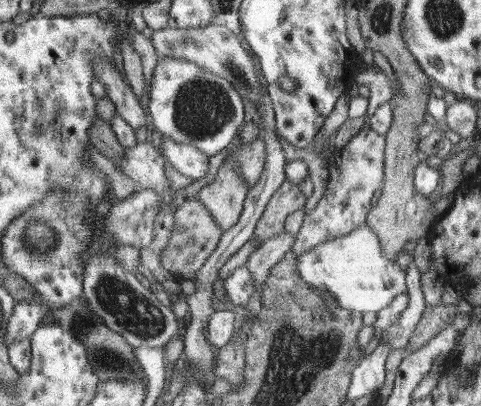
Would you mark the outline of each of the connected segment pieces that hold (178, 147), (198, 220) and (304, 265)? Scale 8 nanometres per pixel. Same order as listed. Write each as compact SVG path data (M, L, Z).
M164 138L160 147L167 161L187 178L201 180L209 174L209 155L187 144Z
M198 199L182 200L175 214L175 236L173 246L160 255L162 266L168 271L180 274L184 279L196 279L197 272L207 263L224 236L224 230L213 217L212 212Z
M366 222L342 238L332 238L298 256L295 266L308 286L329 292L345 310L377 312L389 305L395 295L407 290L402 265L387 260L380 251L377 236Z

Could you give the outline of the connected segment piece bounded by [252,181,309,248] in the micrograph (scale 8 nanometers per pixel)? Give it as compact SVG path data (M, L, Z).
M290 181L283 183L270 200L268 210L264 212L252 237L258 241L257 248L267 240L277 239L277 236L284 236L289 232L289 216L297 210L303 210L307 200L309 196L301 192L299 185Z

